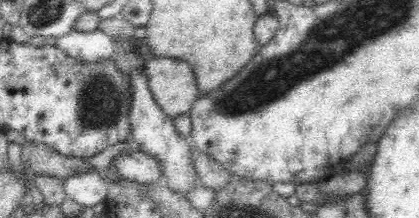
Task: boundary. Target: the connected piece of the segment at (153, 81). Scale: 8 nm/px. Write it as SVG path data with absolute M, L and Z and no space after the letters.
M154 57L145 61L149 89L160 109L174 119L189 114L201 96L197 78L187 61L180 58Z

